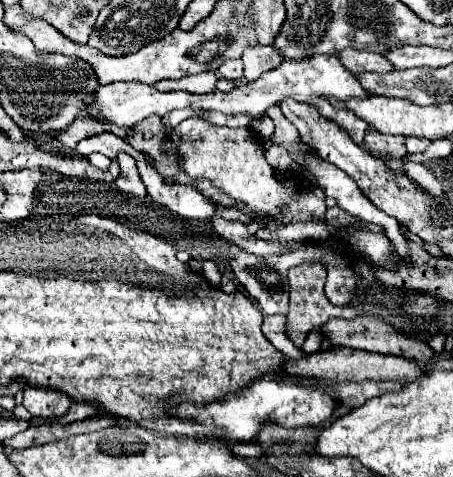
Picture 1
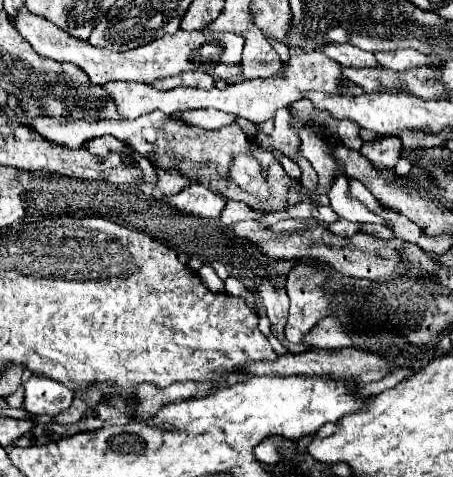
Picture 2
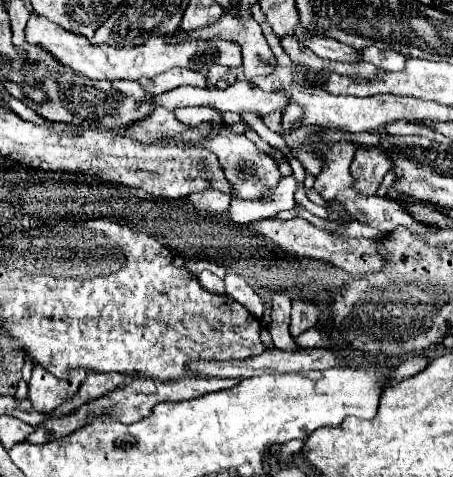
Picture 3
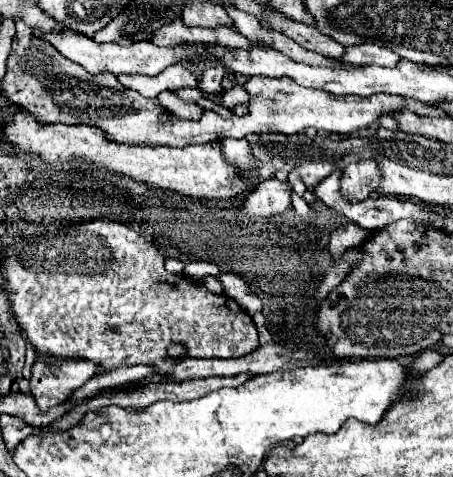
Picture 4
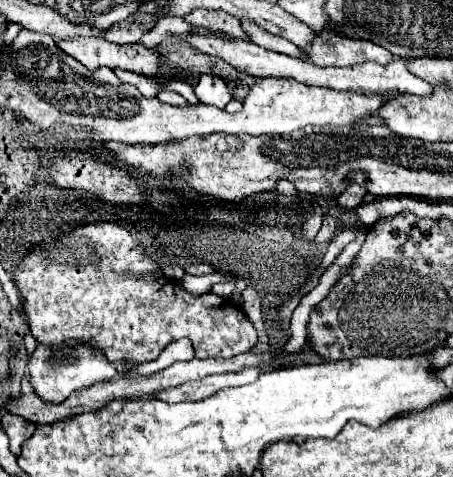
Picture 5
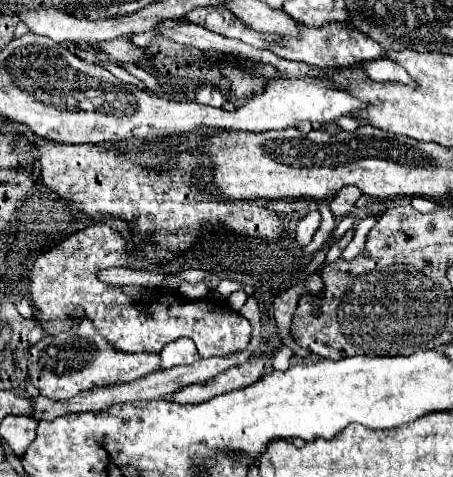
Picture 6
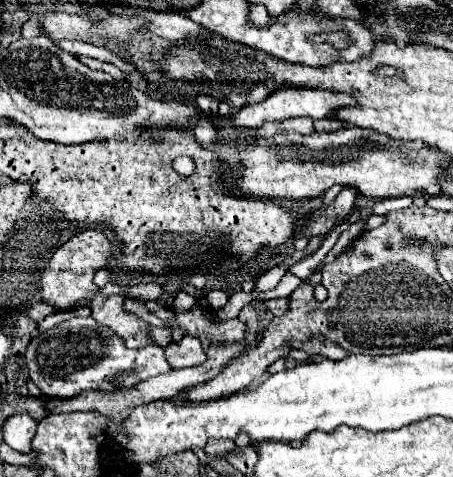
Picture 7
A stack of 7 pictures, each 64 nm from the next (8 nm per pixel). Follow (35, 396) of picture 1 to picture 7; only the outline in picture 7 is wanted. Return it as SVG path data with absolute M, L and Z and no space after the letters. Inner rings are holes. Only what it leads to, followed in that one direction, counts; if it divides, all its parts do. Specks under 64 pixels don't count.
M70 318L56 324L50 330L36 334L26 348L26 366L32 382L42 390L44 396L52 398L74 398L88 390L120 390L132 388L140 380L166 374L172 370L164 356L166 346L148 344L138 350L130 350L124 340L108 326L98 324L90 318Z

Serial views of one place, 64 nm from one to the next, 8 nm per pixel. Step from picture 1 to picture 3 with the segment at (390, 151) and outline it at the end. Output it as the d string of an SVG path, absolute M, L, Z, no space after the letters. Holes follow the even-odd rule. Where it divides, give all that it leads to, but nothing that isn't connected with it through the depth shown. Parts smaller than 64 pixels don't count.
M358 150L350 164L350 174L354 178L354 188L362 196L376 194L388 172L388 156L380 150Z

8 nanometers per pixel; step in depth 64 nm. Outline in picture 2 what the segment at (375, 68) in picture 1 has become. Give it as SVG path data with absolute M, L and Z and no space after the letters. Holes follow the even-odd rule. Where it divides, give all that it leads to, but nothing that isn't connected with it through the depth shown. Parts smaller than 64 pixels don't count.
M324 44L324 46L316 48L316 52L322 52L324 56L328 56L330 60L336 60L342 66L352 66L352 68L378 66L372 52L360 50L352 44Z

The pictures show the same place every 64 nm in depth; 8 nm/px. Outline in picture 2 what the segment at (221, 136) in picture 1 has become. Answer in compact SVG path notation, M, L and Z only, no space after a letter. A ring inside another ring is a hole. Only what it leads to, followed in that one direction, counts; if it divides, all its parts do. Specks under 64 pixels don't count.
M246 154L234 158L234 162L230 166L230 176L234 178L234 182L238 186L242 186L244 190L248 190L254 196L258 196L258 198L270 196L268 186L262 178L262 166L256 158L250 158Z

